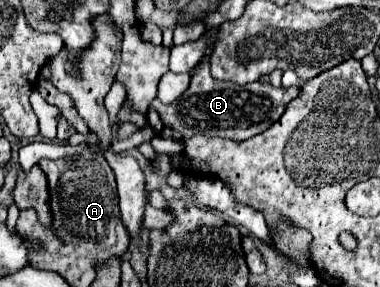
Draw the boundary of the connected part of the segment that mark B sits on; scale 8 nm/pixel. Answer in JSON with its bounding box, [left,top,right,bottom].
[147,61,297,141]

